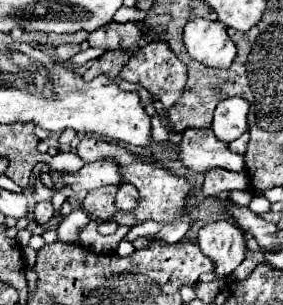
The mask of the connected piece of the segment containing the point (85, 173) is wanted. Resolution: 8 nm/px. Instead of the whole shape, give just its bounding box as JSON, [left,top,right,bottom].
[63,160,123,190]

